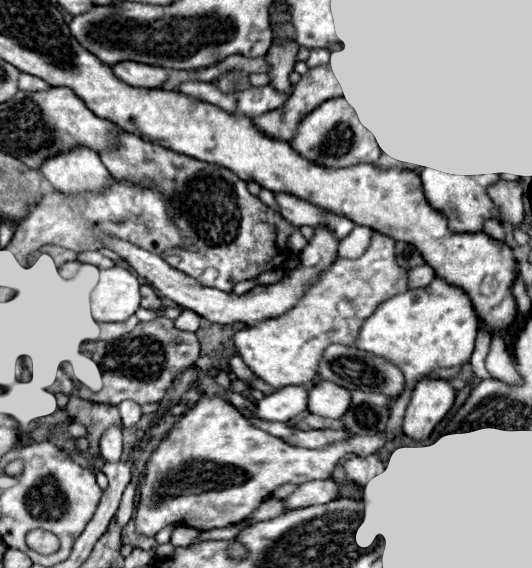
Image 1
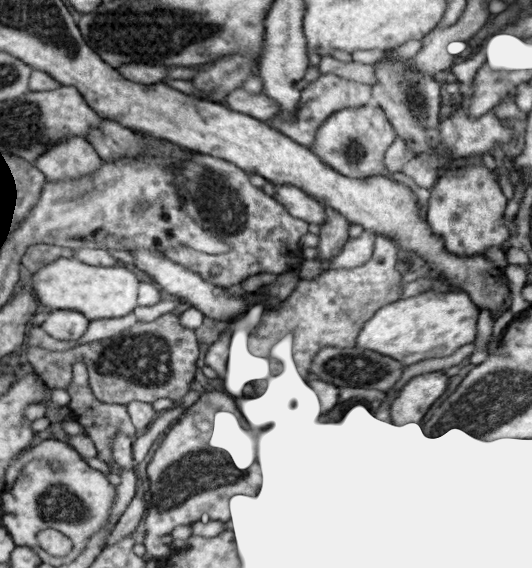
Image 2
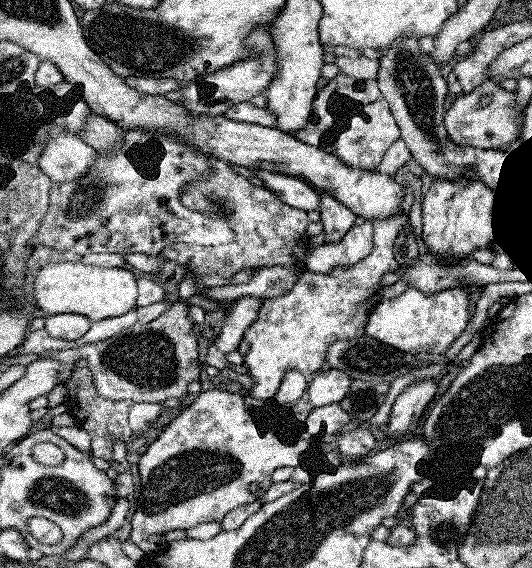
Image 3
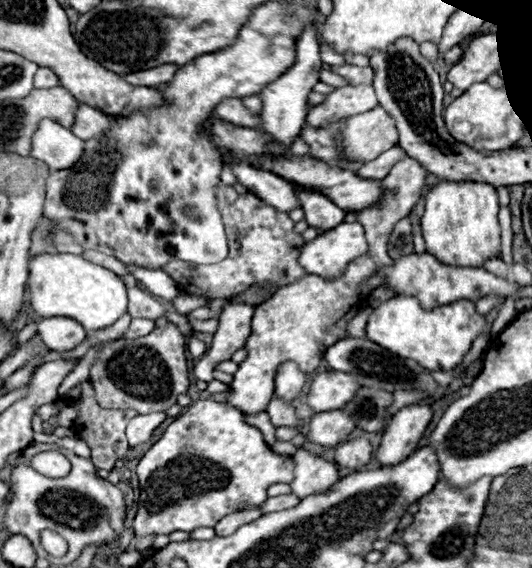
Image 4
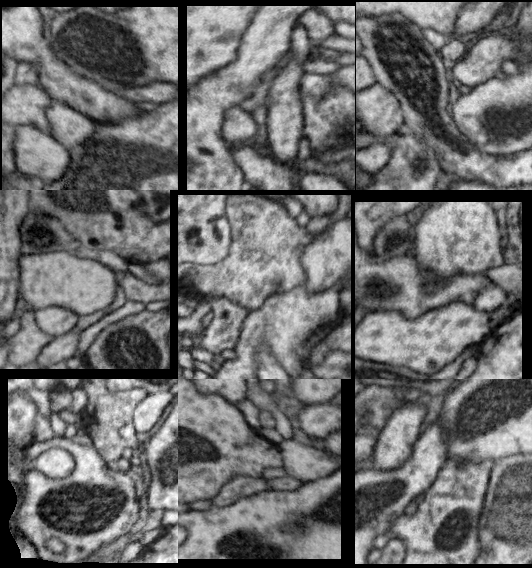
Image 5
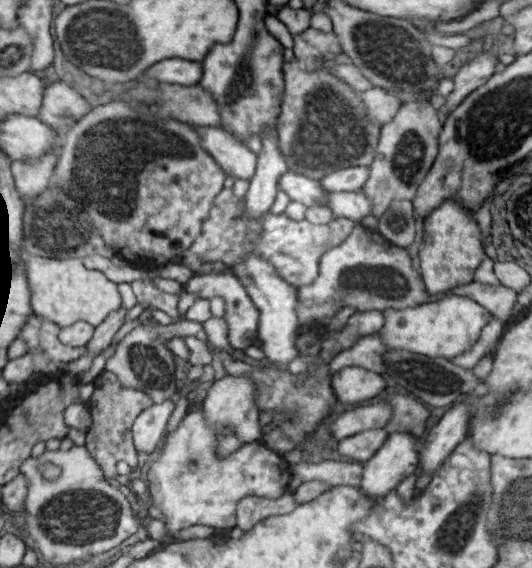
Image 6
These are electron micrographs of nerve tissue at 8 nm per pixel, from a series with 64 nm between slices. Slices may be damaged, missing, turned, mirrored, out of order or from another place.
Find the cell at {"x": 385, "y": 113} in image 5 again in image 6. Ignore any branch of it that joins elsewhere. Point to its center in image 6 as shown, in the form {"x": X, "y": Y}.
{"x": 382, "y": 107}

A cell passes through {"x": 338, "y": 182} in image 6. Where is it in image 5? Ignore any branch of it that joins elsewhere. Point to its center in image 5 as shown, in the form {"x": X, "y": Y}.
{"x": 373, "y": 160}

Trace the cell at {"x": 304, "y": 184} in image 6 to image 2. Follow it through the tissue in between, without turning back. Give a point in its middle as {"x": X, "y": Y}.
{"x": 333, "y": 235}

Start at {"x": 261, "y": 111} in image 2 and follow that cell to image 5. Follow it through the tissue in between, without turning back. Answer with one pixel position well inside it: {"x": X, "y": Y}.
{"x": 239, "y": 127}

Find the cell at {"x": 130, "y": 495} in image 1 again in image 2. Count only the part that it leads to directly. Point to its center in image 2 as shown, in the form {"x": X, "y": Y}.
{"x": 127, "y": 524}

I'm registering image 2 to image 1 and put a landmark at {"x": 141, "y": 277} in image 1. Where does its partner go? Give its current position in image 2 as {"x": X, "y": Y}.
{"x": 141, "y": 272}

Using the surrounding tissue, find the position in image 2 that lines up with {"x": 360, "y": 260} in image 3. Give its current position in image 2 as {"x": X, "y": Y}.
{"x": 357, "y": 270}

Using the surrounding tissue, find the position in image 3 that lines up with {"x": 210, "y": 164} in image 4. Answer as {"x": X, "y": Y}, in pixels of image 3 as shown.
{"x": 214, "y": 160}

